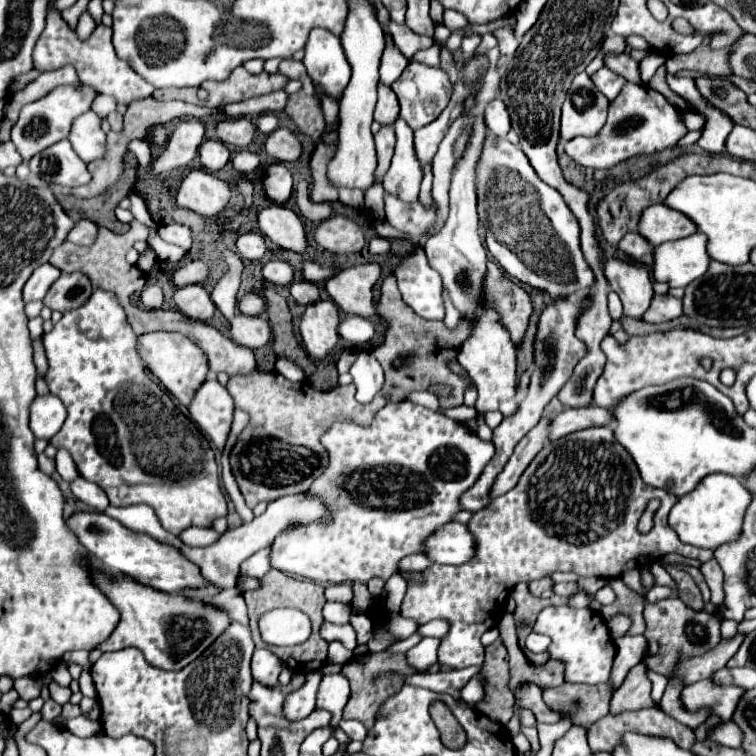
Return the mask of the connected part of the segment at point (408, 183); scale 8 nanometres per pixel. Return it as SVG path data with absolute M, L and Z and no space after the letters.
M399 117L395 121L395 155L391 161L391 167L387 169L387 175L383 177L383 187L387 193L393 193L401 197L403 201L415 201L415 195L419 195L421 185L421 163L415 159L415 147L413 147L413 129L407 127L407 123Z

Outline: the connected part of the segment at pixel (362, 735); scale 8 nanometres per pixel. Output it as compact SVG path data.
M344 720L339 723L339 727L347 733L351 740L364 741L368 735L368 730L362 722L358 720Z

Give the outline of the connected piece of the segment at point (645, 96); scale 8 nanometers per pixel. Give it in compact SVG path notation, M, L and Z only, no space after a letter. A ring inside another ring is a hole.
M627 83L615 101L609 103L607 123L595 139L575 137L565 143L565 153L579 165L591 169L611 169L629 157L651 155L667 147L677 145L677 141L687 133L683 127L675 105L671 105L661 93L647 85Z

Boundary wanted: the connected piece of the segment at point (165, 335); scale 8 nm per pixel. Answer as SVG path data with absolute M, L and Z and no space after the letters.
M155 331L155 333L145 333L139 337L139 353L151 373L167 387L169 393L173 393L181 405L189 407L191 399L195 397L195 391L205 383L207 373L209 373L209 363L205 351L197 343L193 343L189 337L173 331Z

